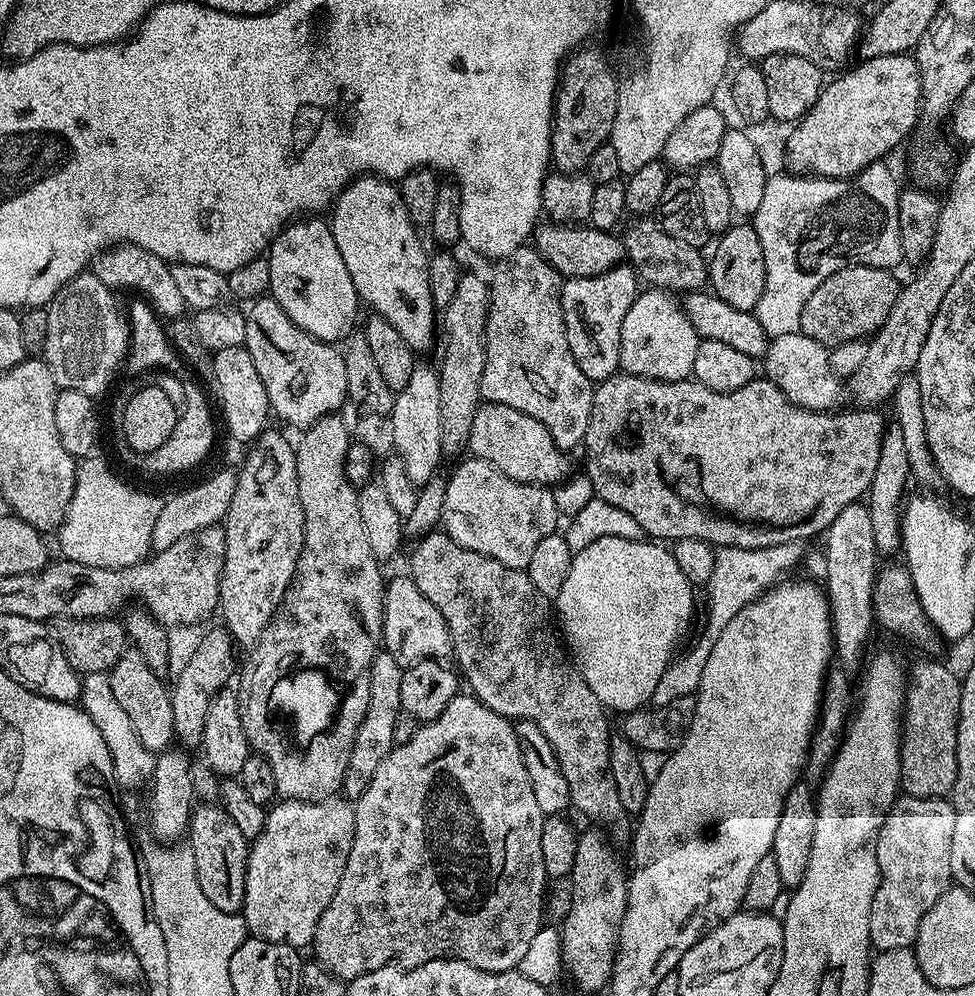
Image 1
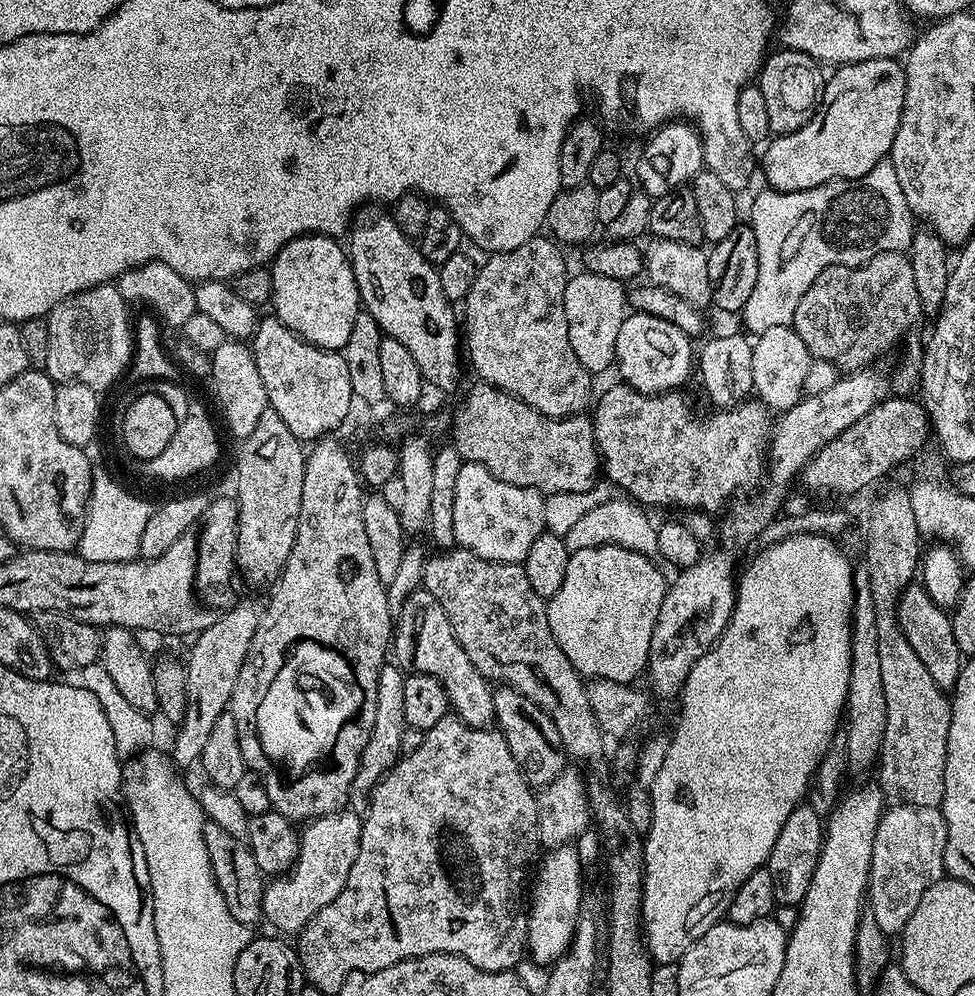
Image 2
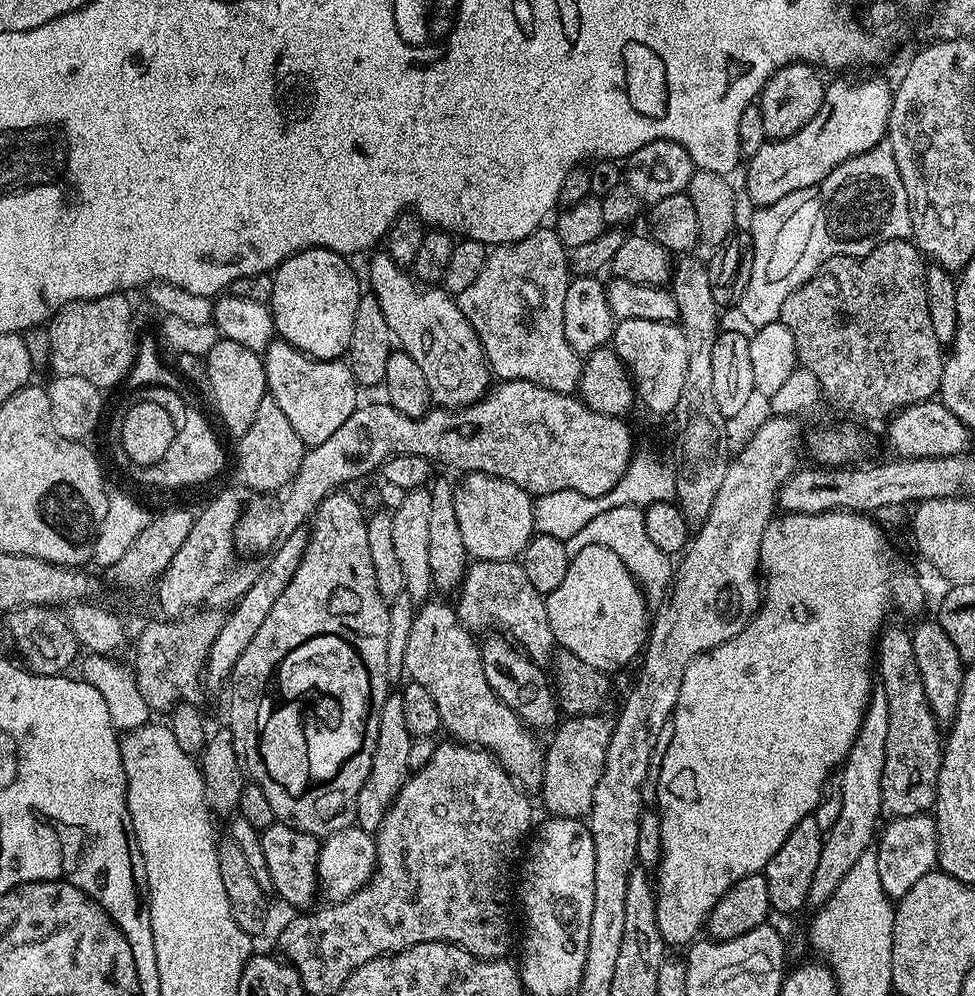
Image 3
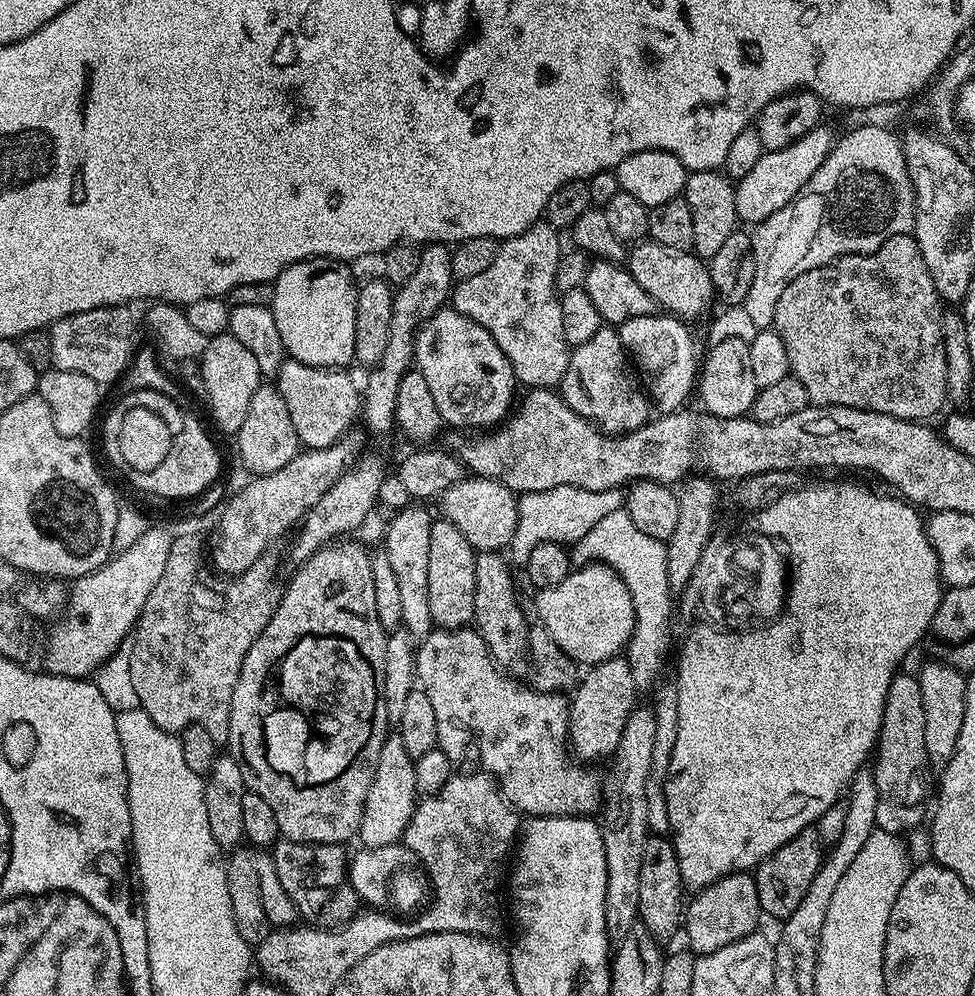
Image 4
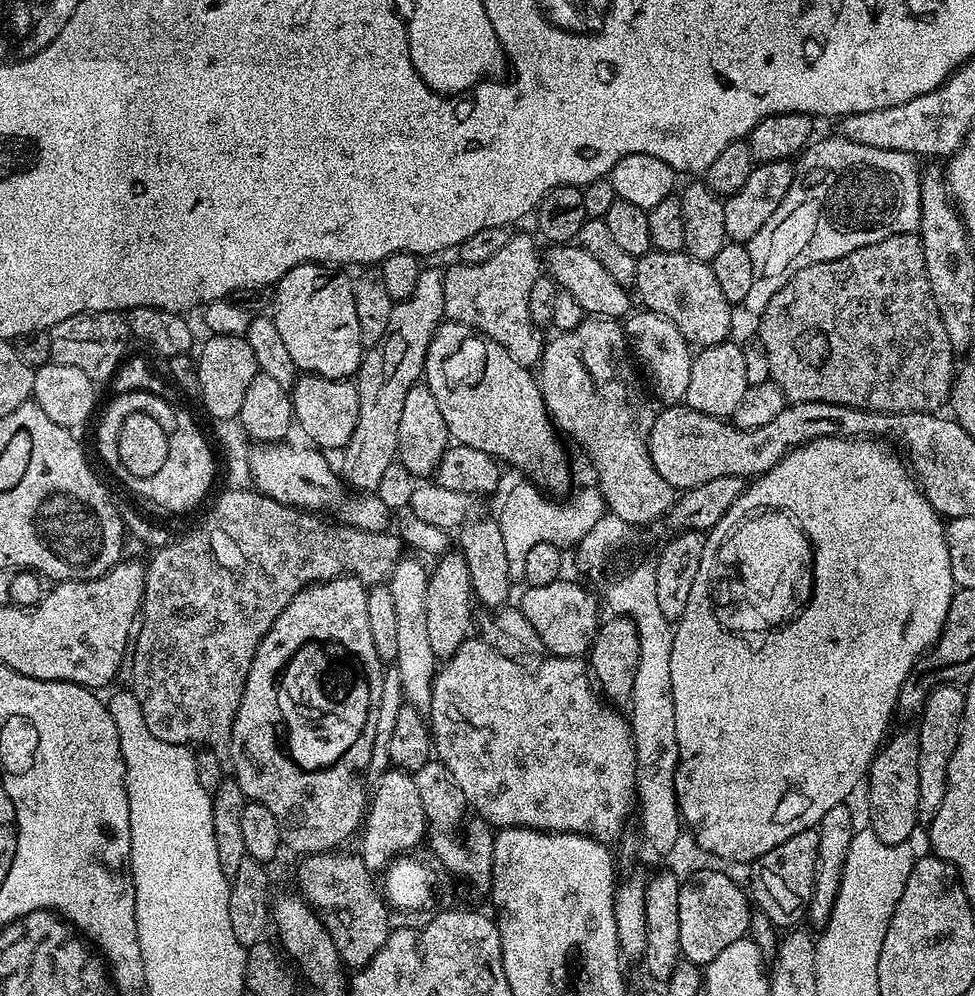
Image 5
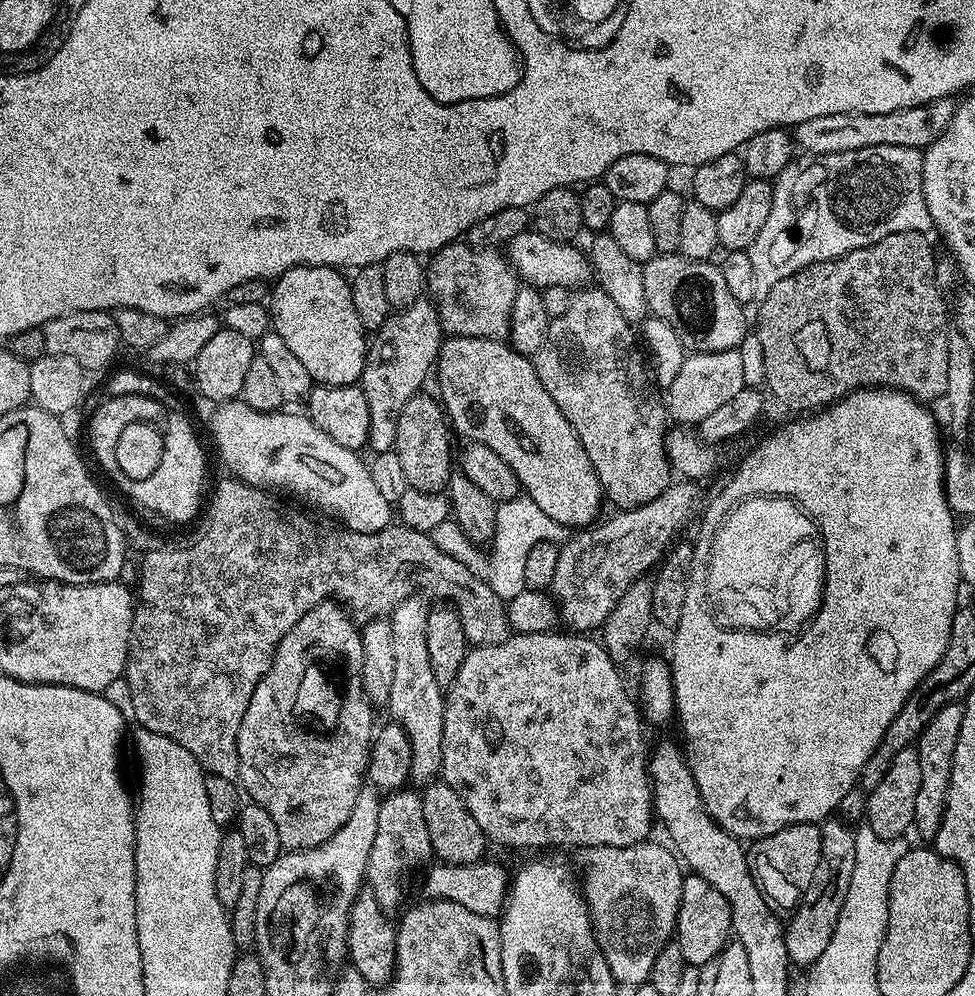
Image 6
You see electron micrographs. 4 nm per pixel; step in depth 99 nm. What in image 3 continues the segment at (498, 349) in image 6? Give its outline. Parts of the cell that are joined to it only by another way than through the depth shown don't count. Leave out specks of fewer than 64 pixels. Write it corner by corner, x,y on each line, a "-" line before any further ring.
387,254
374,257
368,264
371,295
382,306
395,343
418,362
432,399
439,407
461,409
479,402
489,391
490,369
474,326
470,326
466,314
462,314
443,287
421,286
404,272
407,271

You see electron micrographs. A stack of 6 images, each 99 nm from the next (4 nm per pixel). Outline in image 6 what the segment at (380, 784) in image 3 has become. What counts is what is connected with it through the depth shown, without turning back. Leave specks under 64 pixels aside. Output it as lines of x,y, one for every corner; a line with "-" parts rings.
408,791
389,792
381,799
378,834
374,834
374,846
370,846
366,884
378,906
382,906
382,910
389,914
401,911
400,903
404,900
408,871
411,868
423,869
434,856
430,846
430,830
426,830
426,817
422,814
421,793

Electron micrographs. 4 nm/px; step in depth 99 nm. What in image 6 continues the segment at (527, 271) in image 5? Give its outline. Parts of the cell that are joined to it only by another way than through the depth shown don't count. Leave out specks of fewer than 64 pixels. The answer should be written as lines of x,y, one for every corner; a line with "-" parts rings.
453,242
431,253
426,264
426,292
448,336
504,340
517,287
518,277
507,255
495,247
477,250
467,242

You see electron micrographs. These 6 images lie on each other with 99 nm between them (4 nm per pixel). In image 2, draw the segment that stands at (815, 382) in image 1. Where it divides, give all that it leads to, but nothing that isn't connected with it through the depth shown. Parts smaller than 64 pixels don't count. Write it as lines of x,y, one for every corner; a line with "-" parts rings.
773,326
771,330
759,333
752,346
754,358
753,393
773,413
779,414
790,410
806,393
804,383
806,374
812,365
813,356
806,350
806,342
790,326

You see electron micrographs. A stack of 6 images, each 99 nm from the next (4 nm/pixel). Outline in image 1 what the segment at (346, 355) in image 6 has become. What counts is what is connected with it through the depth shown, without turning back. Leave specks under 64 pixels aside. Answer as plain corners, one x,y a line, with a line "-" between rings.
324,218
297,219
272,241
266,252
270,266
270,295
299,328
306,330
306,334
326,344
336,344
357,327
358,297
350,270
346,270
346,262
342,262
338,242
334,242
332,225
327,219
320,219

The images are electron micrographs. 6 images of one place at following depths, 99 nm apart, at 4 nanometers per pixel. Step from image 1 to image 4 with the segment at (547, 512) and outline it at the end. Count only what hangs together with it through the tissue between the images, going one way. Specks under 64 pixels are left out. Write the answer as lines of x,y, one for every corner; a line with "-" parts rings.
465,478
447,488
438,498
443,519
454,522
462,530
466,542
481,552
500,552
512,543
520,521
517,493
502,482
481,478

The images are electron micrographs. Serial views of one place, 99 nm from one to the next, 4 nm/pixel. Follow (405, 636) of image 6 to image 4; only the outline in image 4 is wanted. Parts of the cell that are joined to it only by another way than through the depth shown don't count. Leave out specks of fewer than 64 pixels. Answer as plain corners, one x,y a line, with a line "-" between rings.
409,506
399,509
396,516
388,524
388,533
384,536
383,551
388,553
390,566
394,569
400,589
402,605
402,628
413,638
423,638
429,636
434,630
432,619
430,618
430,597
428,597
428,564
430,563
430,526
434,519
433,513
427,512
424,506

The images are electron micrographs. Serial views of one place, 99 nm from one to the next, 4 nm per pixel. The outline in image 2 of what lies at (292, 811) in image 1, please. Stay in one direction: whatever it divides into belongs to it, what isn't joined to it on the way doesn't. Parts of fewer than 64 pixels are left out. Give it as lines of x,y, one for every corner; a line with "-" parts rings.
341,810
303,825
296,864
288,873
275,877
264,890
263,919
269,920
277,933
300,933
322,906
338,898
342,886
346,886
350,866
354,866
354,858
358,858
361,823
357,813

